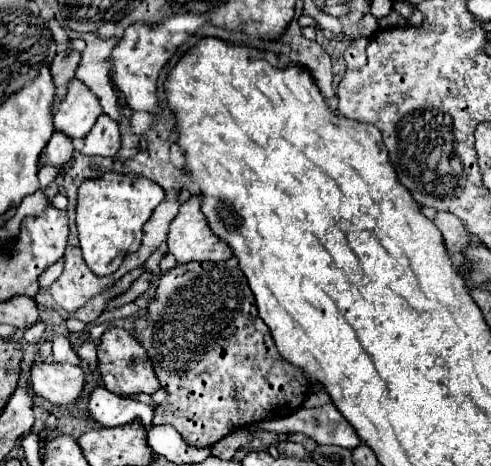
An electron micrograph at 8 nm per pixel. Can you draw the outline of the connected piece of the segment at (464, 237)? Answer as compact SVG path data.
M438 212L434 224L442 232L444 246L448 252L462 252L470 244L470 234L466 232L464 224L454 218L454 214Z

